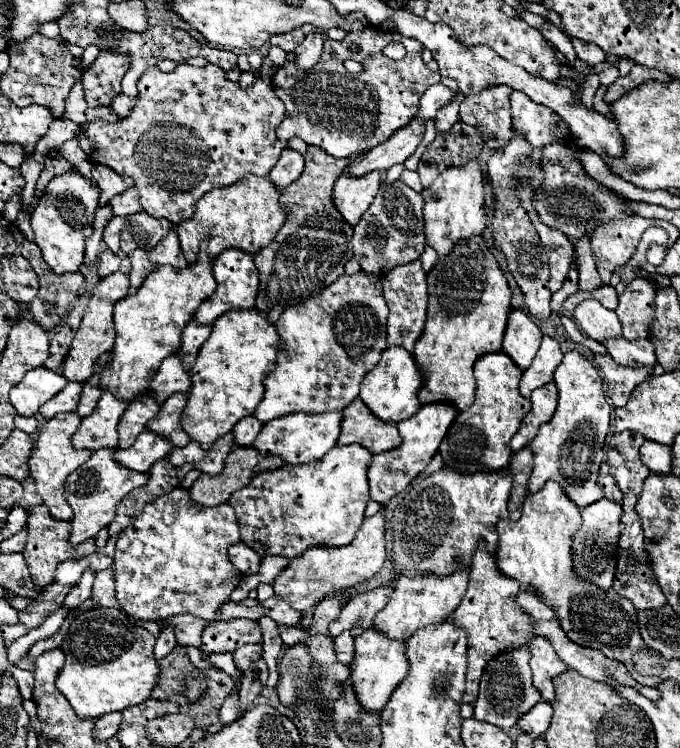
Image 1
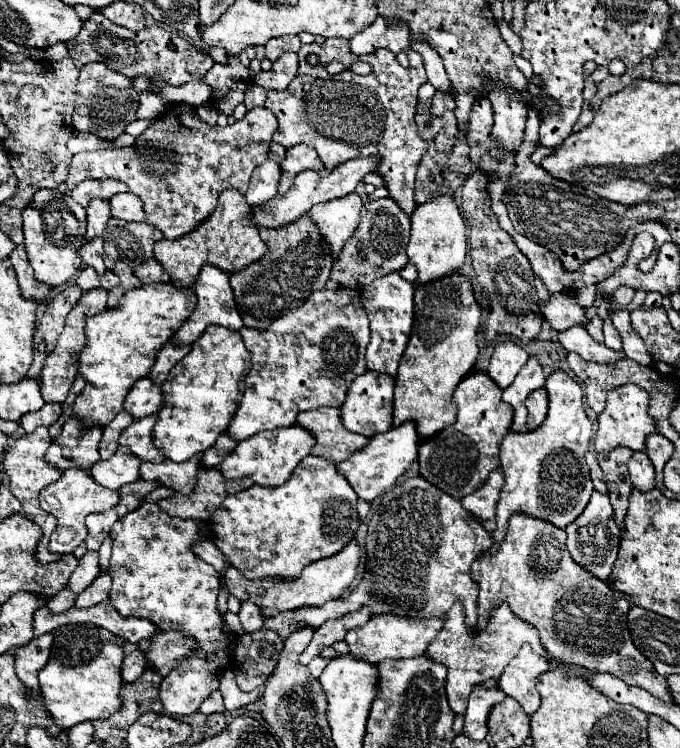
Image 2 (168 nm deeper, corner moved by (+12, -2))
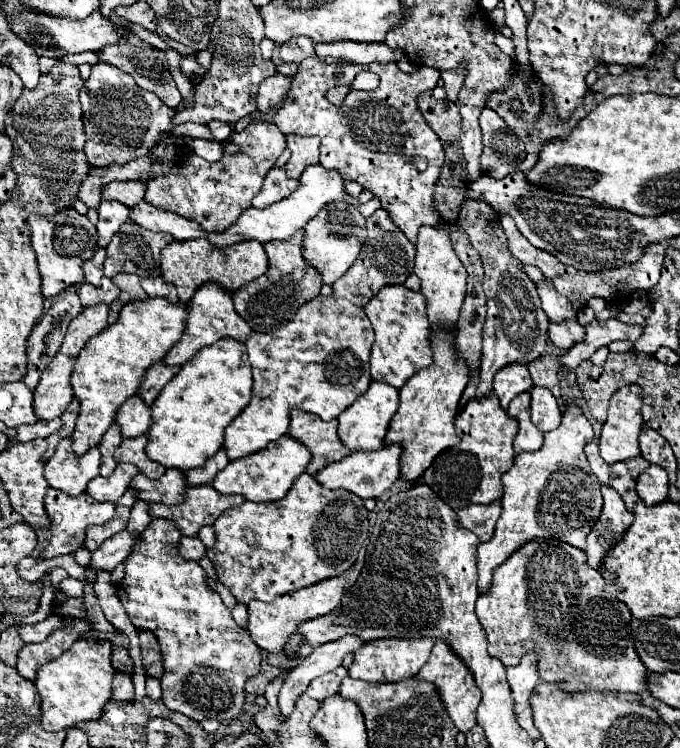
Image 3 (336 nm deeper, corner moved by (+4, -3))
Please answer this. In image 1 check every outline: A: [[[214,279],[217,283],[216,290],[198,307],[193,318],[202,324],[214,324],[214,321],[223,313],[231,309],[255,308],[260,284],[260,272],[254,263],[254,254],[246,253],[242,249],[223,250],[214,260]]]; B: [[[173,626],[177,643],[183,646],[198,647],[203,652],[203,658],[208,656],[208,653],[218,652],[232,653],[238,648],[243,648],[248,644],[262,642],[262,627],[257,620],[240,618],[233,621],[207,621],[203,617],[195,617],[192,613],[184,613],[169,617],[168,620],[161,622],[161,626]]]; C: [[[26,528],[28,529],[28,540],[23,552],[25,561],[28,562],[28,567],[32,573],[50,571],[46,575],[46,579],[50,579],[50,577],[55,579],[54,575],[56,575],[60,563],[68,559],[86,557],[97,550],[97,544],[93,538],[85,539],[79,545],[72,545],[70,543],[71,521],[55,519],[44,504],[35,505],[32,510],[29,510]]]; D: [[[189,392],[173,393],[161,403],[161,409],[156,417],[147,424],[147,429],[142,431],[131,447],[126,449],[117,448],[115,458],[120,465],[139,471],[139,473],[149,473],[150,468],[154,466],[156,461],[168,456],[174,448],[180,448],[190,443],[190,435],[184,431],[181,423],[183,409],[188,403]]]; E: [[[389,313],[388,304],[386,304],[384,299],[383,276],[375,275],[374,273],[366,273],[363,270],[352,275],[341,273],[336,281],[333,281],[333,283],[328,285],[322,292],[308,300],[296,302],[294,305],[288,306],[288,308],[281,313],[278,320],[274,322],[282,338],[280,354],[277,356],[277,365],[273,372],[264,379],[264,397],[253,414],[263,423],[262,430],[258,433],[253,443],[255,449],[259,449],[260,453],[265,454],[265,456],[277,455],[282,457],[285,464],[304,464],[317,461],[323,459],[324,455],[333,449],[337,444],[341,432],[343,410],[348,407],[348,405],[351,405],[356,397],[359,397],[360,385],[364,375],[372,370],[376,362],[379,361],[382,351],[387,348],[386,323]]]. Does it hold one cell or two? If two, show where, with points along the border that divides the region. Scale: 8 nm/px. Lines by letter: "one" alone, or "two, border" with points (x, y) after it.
A: one
B: two, border (214, 621), (200, 635), (201, 649)
C: one
D: two, border (147, 429), (162, 434), (175, 447)
E: two, border (342, 410), (333, 409), (311, 413), (302, 411), (288, 412), (272, 418), (263, 424)

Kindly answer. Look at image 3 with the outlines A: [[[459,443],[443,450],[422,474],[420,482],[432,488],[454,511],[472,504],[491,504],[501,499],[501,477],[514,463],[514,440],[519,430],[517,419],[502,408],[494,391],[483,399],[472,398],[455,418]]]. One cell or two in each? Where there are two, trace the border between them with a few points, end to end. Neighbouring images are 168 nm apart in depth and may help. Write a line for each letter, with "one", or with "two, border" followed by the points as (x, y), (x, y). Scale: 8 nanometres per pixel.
A: one

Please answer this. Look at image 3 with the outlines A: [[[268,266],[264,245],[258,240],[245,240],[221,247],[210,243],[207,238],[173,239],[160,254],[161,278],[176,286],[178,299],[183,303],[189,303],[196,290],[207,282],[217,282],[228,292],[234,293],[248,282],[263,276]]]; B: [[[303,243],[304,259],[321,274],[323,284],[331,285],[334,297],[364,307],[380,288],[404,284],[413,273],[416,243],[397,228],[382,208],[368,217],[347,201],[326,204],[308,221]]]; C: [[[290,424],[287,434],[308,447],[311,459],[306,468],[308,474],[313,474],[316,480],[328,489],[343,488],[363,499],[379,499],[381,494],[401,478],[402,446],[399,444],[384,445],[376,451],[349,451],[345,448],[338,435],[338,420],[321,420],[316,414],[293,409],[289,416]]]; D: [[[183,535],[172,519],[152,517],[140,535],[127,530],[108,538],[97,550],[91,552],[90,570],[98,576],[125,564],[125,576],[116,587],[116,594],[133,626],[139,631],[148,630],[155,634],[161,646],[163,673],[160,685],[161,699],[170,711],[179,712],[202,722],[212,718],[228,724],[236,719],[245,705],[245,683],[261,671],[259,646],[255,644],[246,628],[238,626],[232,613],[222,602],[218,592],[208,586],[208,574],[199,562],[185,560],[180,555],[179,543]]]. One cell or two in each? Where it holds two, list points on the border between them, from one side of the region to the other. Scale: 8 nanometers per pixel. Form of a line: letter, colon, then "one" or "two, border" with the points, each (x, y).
A: one
B: two, border (366, 217), (366, 237), (358, 255), (347, 270), (330, 284)
C: two, border (350, 452), (338, 460), (327, 463), (315, 475)
D: two, border (138, 535), (131, 549), (124, 562)

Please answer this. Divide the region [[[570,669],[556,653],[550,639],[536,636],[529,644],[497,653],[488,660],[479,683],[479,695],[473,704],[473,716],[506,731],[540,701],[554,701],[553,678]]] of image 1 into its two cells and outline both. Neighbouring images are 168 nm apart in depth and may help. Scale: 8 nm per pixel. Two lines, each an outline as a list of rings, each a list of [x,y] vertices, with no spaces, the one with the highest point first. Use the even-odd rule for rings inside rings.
[[[536,636],[531,639],[531,652],[529,665],[532,673],[532,681],[536,690],[540,691],[545,701],[554,701],[556,693],[553,678],[566,673],[570,669],[563,659],[556,653],[550,639],[544,636]]]
[[[529,643],[501,651],[488,660],[479,683],[478,698],[473,704],[474,718],[496,725],[497,728],[506,731],[517,725],[520,717],[523,717],[536,703],[543,700],[542,694],[536,690],[532,681],[533,676],[529,665],[531,657],[531,644]]]

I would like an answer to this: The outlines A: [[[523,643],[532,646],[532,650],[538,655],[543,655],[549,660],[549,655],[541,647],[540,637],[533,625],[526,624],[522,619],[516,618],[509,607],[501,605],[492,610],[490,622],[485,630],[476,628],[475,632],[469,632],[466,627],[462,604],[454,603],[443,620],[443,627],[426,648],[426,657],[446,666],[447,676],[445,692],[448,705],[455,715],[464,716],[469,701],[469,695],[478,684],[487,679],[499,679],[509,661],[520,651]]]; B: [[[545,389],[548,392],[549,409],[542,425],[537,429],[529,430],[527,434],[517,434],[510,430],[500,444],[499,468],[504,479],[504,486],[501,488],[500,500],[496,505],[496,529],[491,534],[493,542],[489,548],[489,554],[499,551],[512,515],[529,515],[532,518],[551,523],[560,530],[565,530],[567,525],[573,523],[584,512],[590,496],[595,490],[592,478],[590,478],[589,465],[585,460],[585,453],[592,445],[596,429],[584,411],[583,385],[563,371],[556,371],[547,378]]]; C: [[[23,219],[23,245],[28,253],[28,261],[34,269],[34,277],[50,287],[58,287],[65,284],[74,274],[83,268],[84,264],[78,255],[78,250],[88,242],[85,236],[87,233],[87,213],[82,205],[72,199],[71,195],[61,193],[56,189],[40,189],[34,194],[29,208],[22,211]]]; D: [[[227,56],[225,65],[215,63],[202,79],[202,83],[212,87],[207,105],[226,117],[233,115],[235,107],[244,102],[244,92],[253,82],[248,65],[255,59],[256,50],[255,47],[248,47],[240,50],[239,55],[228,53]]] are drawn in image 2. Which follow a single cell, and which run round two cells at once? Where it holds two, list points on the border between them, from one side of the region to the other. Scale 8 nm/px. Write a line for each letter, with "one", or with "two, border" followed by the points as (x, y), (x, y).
A: one
B: one
C: one
D: one

